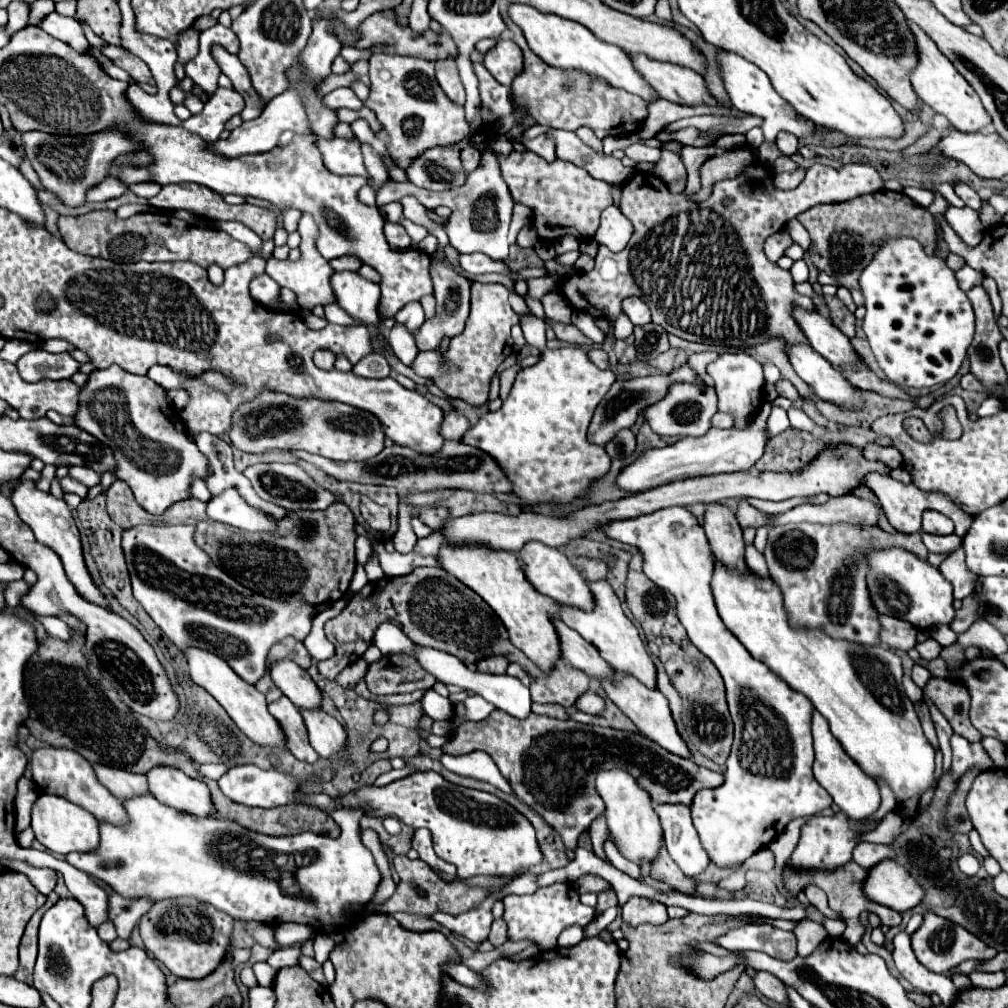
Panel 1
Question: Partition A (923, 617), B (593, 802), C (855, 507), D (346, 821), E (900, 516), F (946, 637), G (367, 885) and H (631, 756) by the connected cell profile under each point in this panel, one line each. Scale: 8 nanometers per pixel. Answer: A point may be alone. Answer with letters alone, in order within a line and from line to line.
A
B H
C
D G
E
F

